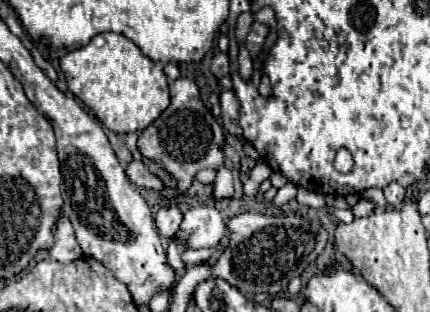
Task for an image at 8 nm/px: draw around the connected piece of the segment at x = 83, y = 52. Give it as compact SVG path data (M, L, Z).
M101 33L93 37L89 45L69 51L61 59L61 71L67 79L69 91L113 133L123 135L143 131L169 107L167 77L163 69L145 57L125 35Z

